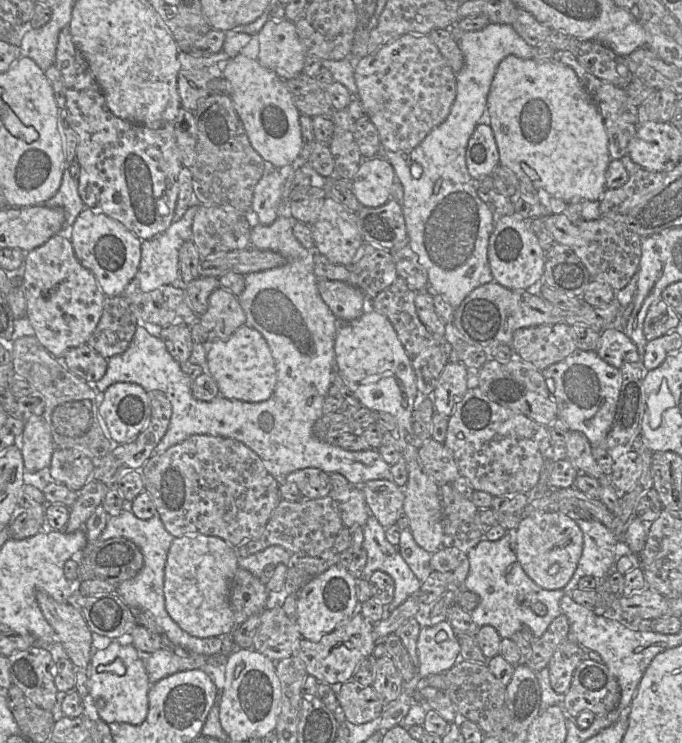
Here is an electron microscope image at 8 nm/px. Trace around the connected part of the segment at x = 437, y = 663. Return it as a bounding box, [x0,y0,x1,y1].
[417,620,460,679]

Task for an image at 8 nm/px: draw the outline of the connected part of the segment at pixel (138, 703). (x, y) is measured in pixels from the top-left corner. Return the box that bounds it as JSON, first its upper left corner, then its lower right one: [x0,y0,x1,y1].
[86,640,151,725]

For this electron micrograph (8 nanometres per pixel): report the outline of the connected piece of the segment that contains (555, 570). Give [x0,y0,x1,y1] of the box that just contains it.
[515,511,583,590]

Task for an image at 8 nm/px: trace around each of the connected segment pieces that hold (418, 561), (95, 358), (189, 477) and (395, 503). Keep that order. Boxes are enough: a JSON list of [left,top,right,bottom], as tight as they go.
[[397,529,432,584],[62,344,107,386],[139,435,281,549],[360,480,404,529]]

